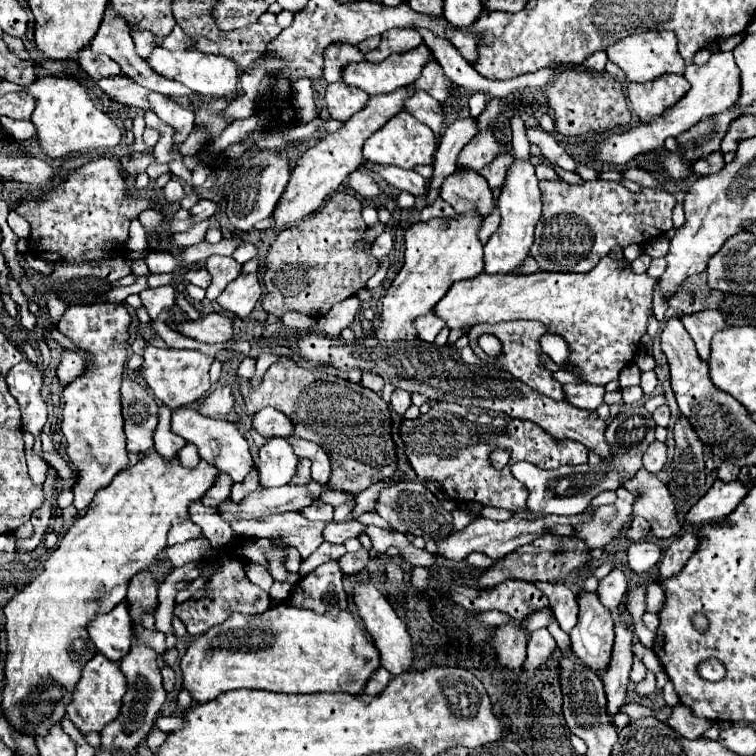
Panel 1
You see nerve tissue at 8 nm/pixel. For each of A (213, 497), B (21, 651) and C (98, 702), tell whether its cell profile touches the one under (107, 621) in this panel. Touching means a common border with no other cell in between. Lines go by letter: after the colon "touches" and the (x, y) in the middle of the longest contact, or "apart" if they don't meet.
A: apart
B: touches (92, 619)
C: touches (108, 658)

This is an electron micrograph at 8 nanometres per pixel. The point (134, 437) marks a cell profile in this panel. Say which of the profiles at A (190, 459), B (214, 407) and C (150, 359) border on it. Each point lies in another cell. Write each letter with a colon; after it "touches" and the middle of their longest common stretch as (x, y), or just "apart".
A: apart
B: apart
C: touches (150, 391)

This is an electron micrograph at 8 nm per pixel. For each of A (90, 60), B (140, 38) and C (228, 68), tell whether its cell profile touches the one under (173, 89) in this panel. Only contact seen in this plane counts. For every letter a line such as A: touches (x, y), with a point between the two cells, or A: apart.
A: touches (107, 56)
B: touches (134, 44)
C: touches (167, 78)

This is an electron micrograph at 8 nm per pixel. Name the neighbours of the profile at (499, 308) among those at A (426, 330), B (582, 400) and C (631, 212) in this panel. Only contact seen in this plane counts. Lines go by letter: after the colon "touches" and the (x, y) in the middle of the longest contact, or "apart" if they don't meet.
A: touches (440, 317)
B: touches (594, 383)
C: touches (575, 272)

